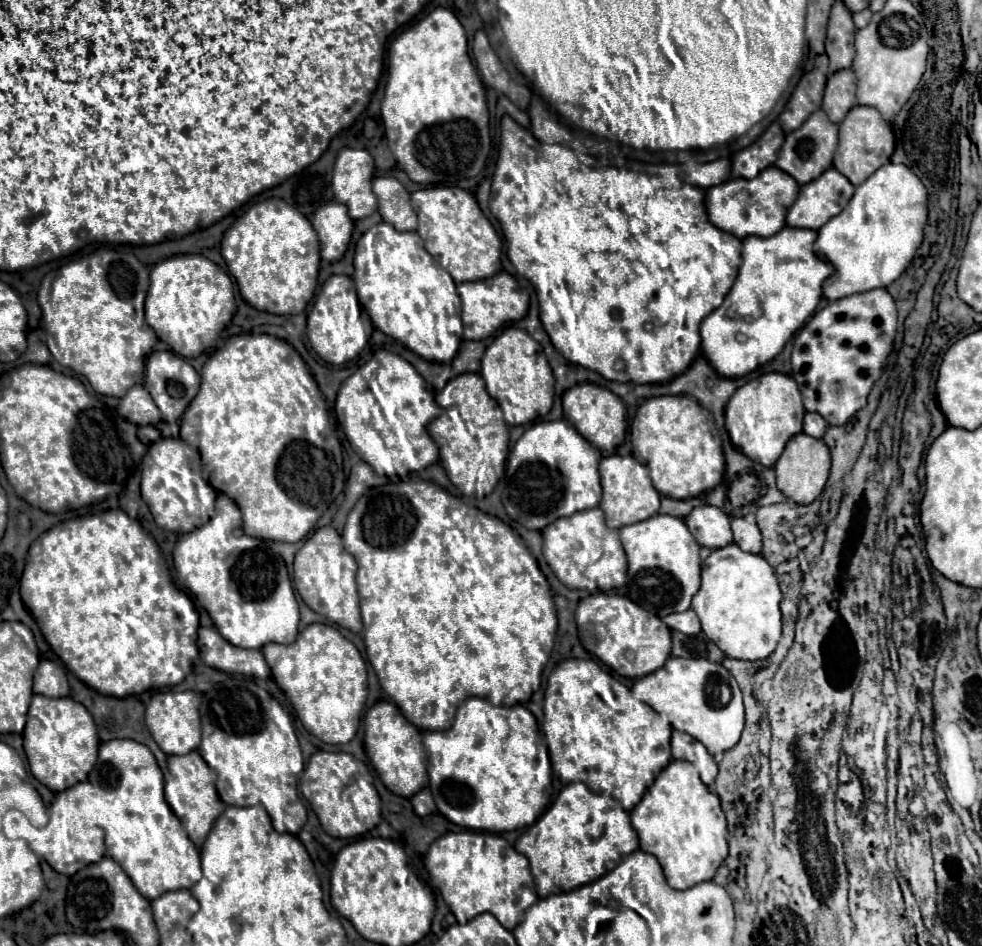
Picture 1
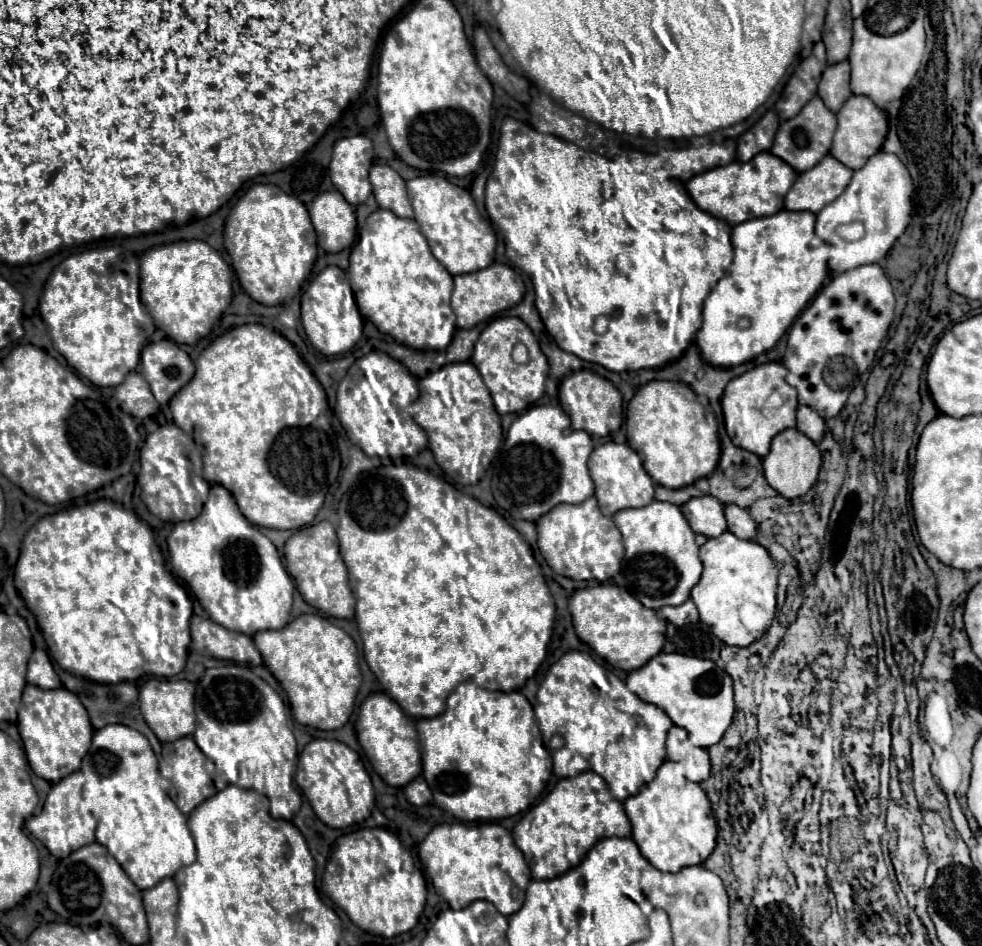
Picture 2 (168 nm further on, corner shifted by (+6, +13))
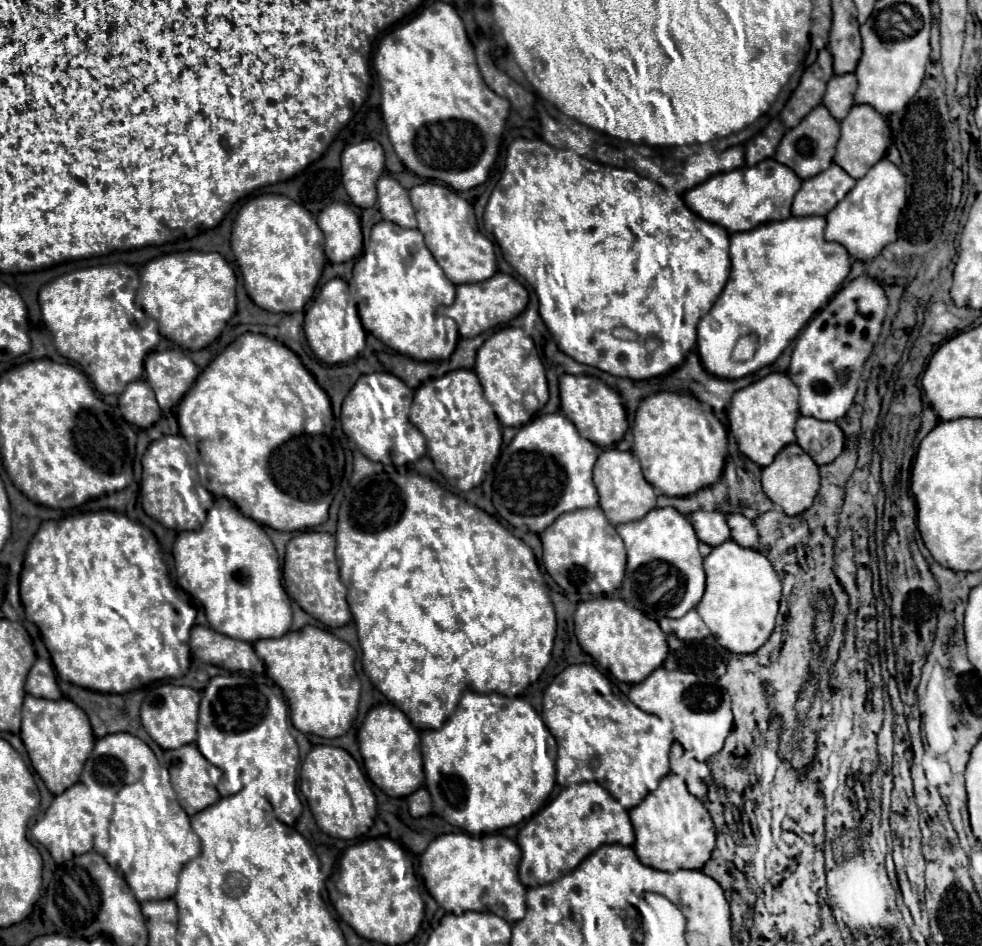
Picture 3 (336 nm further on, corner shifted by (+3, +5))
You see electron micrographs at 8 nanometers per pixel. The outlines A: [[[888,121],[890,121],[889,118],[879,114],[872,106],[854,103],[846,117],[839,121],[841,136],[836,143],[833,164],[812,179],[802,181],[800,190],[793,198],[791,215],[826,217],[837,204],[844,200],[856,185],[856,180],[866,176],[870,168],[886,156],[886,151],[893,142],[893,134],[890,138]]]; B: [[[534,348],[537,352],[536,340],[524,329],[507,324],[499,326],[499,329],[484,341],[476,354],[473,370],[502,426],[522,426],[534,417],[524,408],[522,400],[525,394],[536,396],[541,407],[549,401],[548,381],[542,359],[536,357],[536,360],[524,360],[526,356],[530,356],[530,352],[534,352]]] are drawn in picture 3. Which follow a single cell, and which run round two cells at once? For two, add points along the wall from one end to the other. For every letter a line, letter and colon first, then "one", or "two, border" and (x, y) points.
A: two, border (833, 163), (837, 163), (855, 180)
B: one

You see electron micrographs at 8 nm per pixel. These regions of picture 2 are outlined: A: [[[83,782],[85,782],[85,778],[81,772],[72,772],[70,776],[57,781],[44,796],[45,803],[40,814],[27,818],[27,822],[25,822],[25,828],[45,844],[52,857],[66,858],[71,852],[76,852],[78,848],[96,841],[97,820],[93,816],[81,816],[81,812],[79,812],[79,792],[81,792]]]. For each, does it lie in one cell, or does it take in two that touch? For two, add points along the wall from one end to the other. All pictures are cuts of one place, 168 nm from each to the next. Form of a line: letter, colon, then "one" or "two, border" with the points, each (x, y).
A: one

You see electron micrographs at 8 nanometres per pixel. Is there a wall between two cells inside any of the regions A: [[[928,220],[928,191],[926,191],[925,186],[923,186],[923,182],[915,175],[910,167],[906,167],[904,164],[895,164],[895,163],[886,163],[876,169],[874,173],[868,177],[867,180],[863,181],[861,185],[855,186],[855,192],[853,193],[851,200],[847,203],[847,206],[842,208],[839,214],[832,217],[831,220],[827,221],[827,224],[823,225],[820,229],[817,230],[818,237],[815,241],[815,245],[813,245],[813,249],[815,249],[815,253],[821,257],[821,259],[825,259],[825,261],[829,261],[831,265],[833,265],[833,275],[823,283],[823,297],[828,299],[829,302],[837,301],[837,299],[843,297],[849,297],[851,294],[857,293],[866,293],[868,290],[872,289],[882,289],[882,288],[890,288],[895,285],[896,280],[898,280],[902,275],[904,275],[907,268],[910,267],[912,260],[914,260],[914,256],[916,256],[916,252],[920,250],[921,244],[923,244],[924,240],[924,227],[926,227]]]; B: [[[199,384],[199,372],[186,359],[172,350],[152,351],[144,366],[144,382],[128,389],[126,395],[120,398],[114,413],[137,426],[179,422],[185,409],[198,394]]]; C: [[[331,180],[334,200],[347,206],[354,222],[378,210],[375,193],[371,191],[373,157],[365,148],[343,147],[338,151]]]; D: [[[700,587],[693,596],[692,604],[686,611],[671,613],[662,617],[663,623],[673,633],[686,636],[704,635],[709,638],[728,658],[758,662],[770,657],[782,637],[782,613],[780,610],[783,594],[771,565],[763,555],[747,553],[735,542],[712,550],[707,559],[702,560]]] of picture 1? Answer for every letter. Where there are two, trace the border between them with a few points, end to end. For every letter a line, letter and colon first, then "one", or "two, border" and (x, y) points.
A: one
B: two, border (143, 383), (144, 388), (158, 408), (162, 421)
C: one
D: two, border (689, 608), (696, 615), (702, 632)

